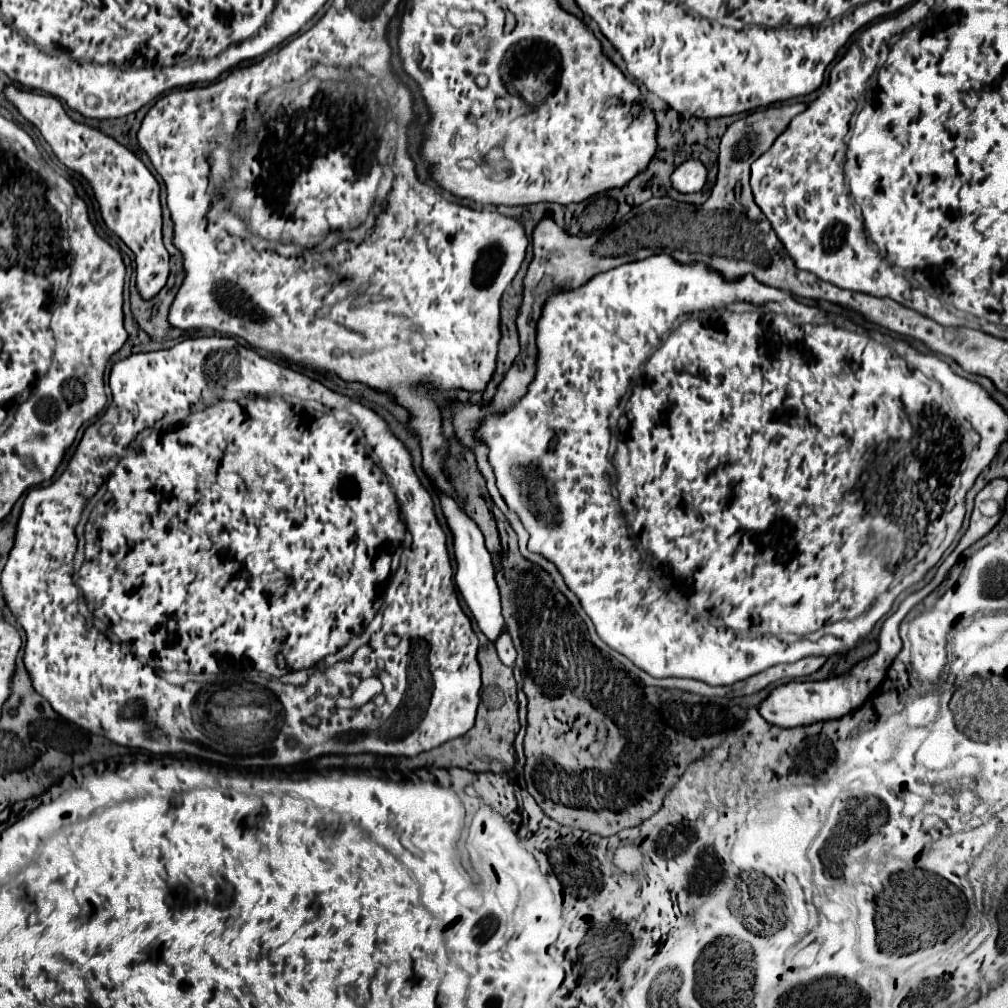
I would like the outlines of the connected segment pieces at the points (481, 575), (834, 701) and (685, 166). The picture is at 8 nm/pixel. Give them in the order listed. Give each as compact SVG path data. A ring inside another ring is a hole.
M434 487L434 493L440 499L442 505L442 513L446 517L448 529L452 533L452 545L454 545L454 557L456 557L456 575L454 581L460 589L460 595L464 597L466 605L470 607L474 619L478 621L480 631L494 641L502 629L504 629L504 617L500 615L500 595L498 595L498 585L494 581L494 567L492 567L492 559L490 553L484 545L484 537L478 529L478 525L466 515L466 511L460 507L458 501L450 499L448 495L442 495L442 491L438 491L438 487Z
M974 509L974 511L972 511L972 517L970 517L970 527L968 527L968 531L962 535L962 539L958 541L956 549L944 559L944 563L940 565L940 569L938 569L938 573L934 575L934 579L932 579L926 587L922 587L920 591L908 595L908 597L898 605L898 609L884 621L884 627L882 627L882 631L880 631L880 639L878 639L878 651L876 651L876 655L872 655L870 659L858 663L848 675L842 675L842 677L824 679L824 681L810 681L810 683L788 683L788 685L776 687L776 689L770 693L770 697L768 697L766 701L762 701L762 705L758 707L760 715L762 715L768 723L772 723L772 725L776 725L776 727L786 727L786 729L790 729L790 727L806 727L806 725L810 725L810 723L826 721L826 719L838 719L838 717L842 719L842 715L848 715L850 711L860 709L860 707L870 699L870 695L878 689L878 685L886 679L888 667L892 665L894 657L896 657L896 655L900 653L900 649L902 649L902 641L900 641L898 629L900 629L900 623L902 623L902 619L906 617L906 613L908 613L916 603L920 603L924 597L928 597L928 595L946 579L948 571L952 569L952 565L956 563L956 559L960 557L960 553L962 553L966 547L970 547L972 543L976 543L980 537L982 537L982 513L980 513L980 509Z
M690 159L690 161L684 161L672 173L672 185L680 193L696 193L704 187L706 175L708 175L708 169L704 167L704 163L698 159Z

